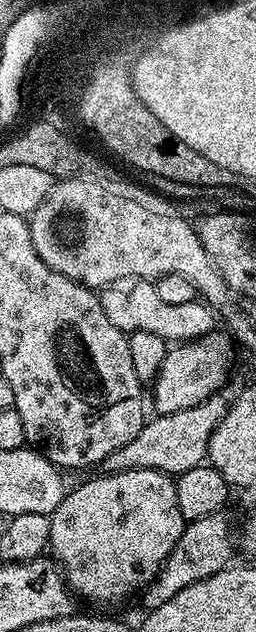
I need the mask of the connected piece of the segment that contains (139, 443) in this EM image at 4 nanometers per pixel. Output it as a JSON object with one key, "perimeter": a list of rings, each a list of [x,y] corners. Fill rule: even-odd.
{"perimeter":[[[220,393],[211,395],[206,401],[194,405],[194,409],[178,409],[178,413],[149,418],[138,437],[134,437],[134,441],[122,445],[122,449],[114,449],[114,453],[110,453],[110,457],[104,459],[103,470],[111,473],[150,469],[175,477],[186,473],[186,469],[201,466],[208,458],[210,437],[214,429],[218,429],[230,406],[229,400],[224,400],[222,396]]]}

